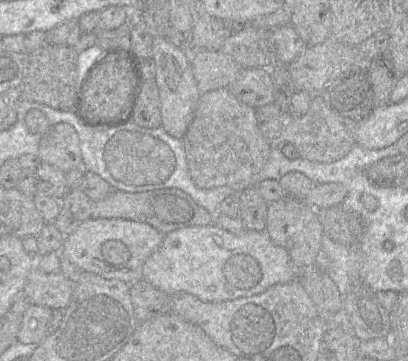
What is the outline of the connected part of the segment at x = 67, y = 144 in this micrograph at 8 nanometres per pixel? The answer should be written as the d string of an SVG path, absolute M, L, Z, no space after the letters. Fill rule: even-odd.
M64 122L52 125L42 136L38 156L41 161L65 173L83 167L78 134L70 124Z

